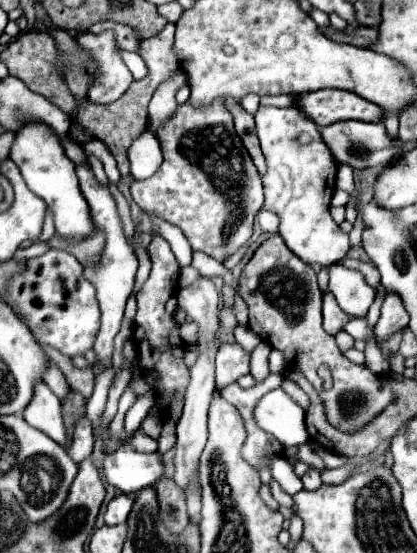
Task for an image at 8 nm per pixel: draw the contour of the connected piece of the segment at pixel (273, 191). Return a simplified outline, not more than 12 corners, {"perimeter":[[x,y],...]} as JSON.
{"perimeter":[[294,106],[254,116],[264,210],[306,264],[350,238],[330,216],[338,166]]}

